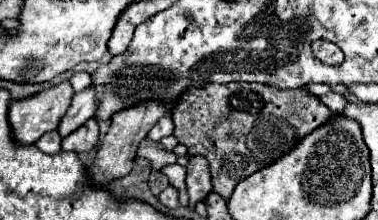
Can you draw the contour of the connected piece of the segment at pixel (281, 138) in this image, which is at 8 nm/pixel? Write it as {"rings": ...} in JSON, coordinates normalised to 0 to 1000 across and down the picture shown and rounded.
{"rings":[[[548,377],[542,395],[505,395],[500,414],[489,414],[479,432],[479,459],[468,459],[468,477],[458,486],[452,532],[463,559],[458,614],[495,668],[500,695],[526,695],[553,723],[563,868],[606,905],[632,823],[728,741],[733,723],[743,723],[743,705],[759,705],[759,686],[770,686],[802,623],[881,541],[886,514],[876,514],[865,477],[812,405],[749,414],[680,377]]]}

